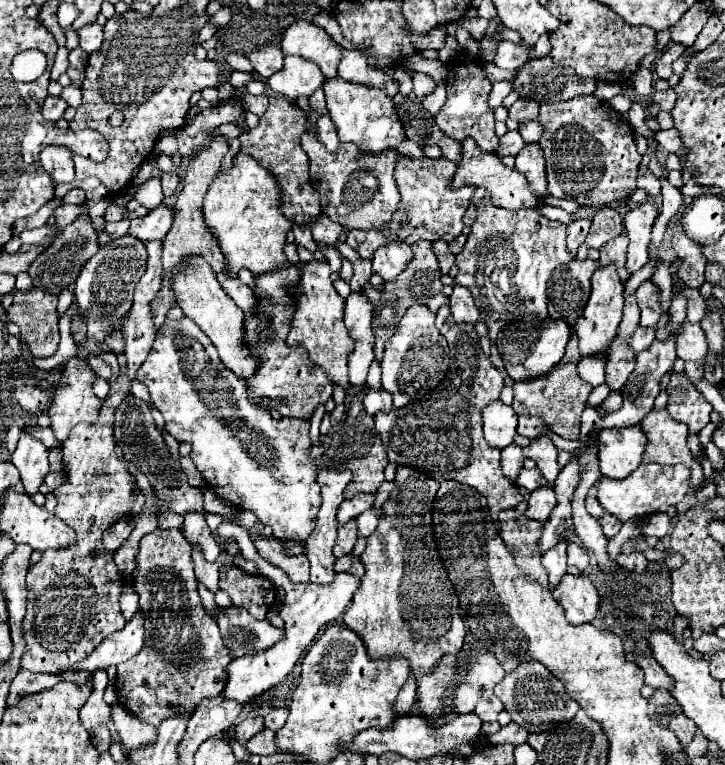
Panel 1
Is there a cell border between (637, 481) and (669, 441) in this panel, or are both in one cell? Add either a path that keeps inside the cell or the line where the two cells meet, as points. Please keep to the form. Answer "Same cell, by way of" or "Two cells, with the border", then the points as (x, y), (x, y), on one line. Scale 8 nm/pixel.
Two cells, with the border (642, 462), (656, 463), (664, 466), (677, 466), (683, 464), (687, 467), (690, 467), (690, 470), (692, 471), (690, 478), (690, 488)

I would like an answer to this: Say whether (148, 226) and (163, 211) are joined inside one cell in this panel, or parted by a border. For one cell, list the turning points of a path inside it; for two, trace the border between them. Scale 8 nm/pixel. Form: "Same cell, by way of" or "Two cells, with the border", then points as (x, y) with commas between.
Same cell, by way of (154, 219)

